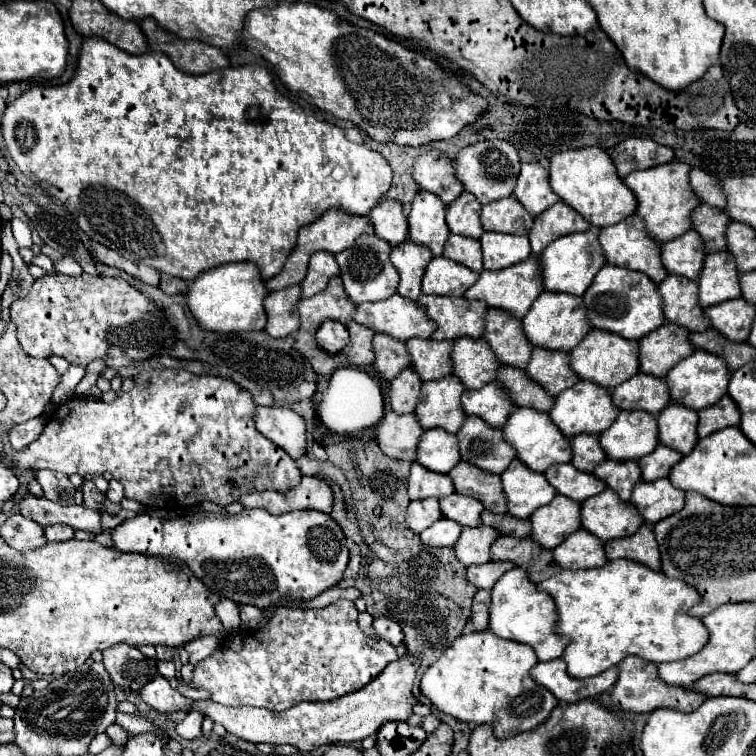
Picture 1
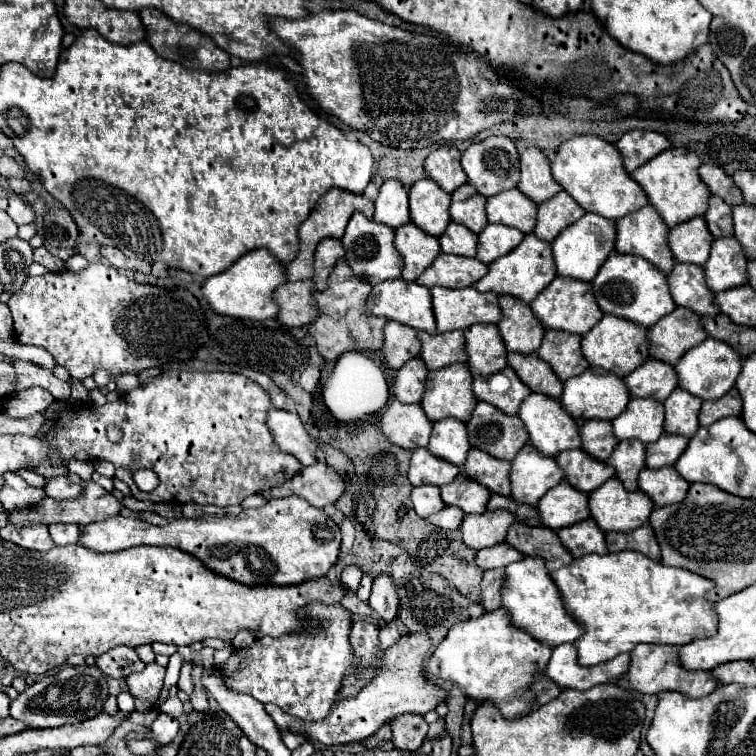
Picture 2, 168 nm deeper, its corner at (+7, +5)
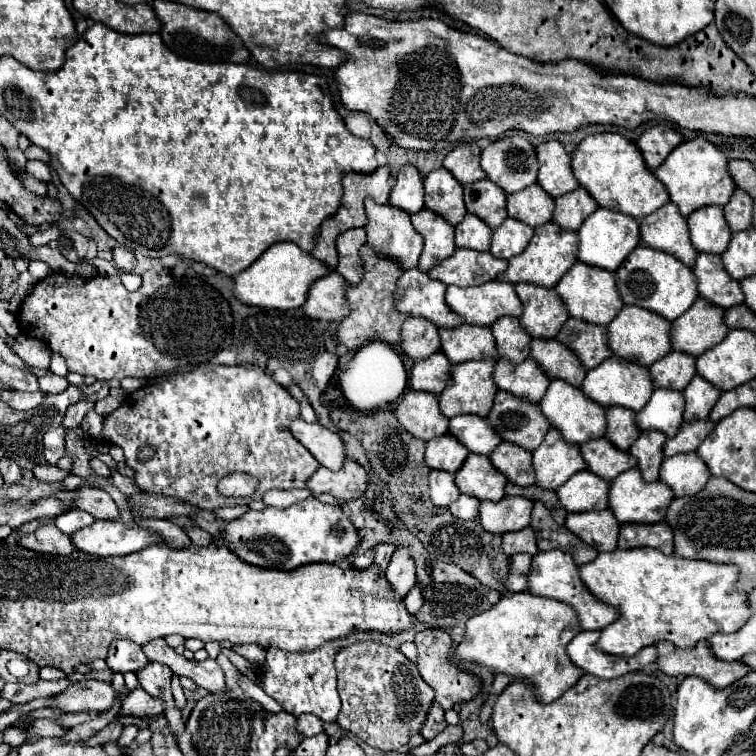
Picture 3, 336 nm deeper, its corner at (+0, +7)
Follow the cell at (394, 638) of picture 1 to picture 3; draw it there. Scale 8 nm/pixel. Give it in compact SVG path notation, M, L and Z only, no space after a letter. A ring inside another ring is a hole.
M397 549L385 571L385 579L391 585L393 593L403 599L415 585L415 563L407 549Z

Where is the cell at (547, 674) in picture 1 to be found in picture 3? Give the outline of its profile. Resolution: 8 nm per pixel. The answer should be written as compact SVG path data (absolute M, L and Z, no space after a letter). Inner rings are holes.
M599 631L579 633L567 645L567 655L575 667L579 667L585 673L595 675L599 679L615 679L615 677L621 677L631 671L641 671L645 665L649 665L657 659L653 645L641 649L633 657L613 657L613 655L601 653L601 651L593 649L597 637L599 637Z

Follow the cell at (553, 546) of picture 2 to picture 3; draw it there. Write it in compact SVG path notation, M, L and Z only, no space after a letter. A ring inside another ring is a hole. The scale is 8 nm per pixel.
M537 503L533 507L529 527L535 531L539 551L561 549L573 557L575 565L585 565L597 557L597 549L593 549L591 545L585 545L577 535L569 533L567 527L557 525L543 503Z

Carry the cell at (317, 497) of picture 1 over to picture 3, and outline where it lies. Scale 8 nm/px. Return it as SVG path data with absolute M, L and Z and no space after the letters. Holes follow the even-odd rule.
M345 461L345 465L339 471L319 467L307 481L307 489L313 495L329 493L341 501L357 499L367 489L367 473L355 461Z

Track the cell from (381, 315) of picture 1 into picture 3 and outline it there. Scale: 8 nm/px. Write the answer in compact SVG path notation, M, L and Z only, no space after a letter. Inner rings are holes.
M419 269L403 271L395 287L395 309L413 317L429 319L437 327L459 327L463 319L449 311L445 303L445 289L445 283L429 279L429 275Z

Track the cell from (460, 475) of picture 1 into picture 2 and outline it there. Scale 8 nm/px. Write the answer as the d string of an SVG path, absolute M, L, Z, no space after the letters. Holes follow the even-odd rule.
M472 449L466 463L460 467L470 479L486 485L492 493L510 495L510 461L490 457L486 451Z

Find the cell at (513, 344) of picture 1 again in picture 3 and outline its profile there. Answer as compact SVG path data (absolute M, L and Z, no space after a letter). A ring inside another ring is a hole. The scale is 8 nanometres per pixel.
M517 283L515 291L523 303L523 313L519 317L521 327L535 339L553 339L569 319L557 293L529 283Z

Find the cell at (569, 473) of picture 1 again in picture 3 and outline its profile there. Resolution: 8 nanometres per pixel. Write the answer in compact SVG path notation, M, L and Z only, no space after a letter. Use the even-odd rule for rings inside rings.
M605 437L593 439L585 445L581 445L579 449L581 449L583 461L587 463L587 471L595 473L597 477L601 477L605 481L613 481L619 473L637 465L637 461L631 455L613 447Z

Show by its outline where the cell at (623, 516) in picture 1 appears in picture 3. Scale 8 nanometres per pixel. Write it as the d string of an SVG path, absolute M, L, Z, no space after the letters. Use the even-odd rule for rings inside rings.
M637 467L621 473L609 487L609 509L615 519L625 523L659 523L665 519L673 493L665 483L645 483Z

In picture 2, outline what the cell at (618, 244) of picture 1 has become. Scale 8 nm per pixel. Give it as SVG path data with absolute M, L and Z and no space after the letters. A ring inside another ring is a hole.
M646 205L640 211L622 217L618 223L618 239L616 251L634 253L650 263L654 263L664 273L670 273L676 265L674 255L670 255L668 247L668 227L654 211L654 207Z

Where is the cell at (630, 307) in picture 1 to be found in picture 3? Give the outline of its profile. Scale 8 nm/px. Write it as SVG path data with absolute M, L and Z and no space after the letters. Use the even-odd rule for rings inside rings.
M635 247L627 259L615 271L617 275L617 291L625 305L637 305L647 311L653 311L667 321L677 319L683 315L691 303L697 299L697 279L691 267L677 261L673 255L651 247Z

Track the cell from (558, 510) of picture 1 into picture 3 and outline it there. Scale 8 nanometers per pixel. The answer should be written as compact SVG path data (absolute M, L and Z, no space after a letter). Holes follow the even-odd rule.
M585 469L573 475L565 485L561 485L561 489L557 489L557 497L567 513L601 511L609 507L607 491L609 483L601 481L597 475Z

